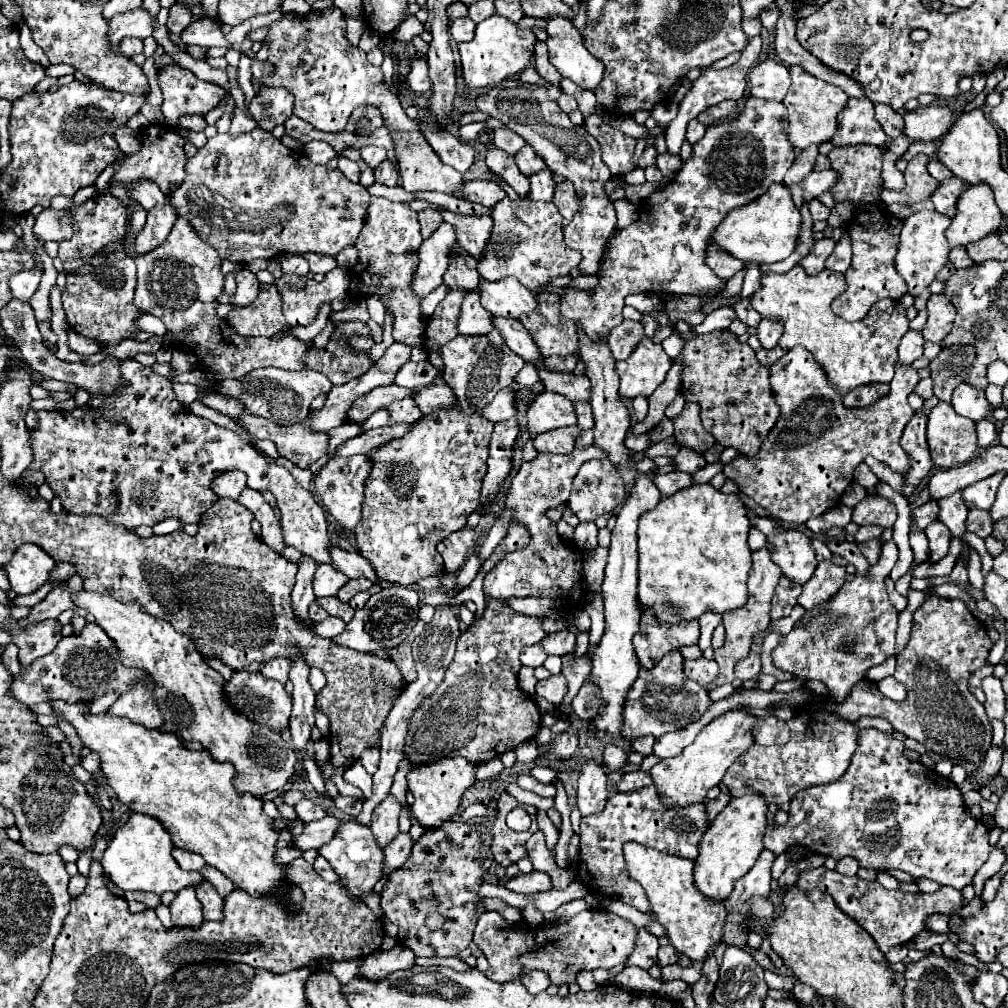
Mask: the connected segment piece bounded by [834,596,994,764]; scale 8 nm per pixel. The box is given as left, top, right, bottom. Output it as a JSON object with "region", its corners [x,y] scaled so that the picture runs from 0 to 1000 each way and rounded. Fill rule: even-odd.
{"region":[[[925,591],[907,607],[903,635],[889,651],[887,673],[899,681],[899,694],[887,696],[875,690],[869,679],[858,674],[849,677],[843,688],[827,698],[829,708],[839,716],[853,710],[879,712],[889,724],[917,738],[919,744],[972,758],[984,740],[984,718],[976,700],[960,685],[960,673],[980,659],[984,639],[978,621],[962,609],[954,595]]]}

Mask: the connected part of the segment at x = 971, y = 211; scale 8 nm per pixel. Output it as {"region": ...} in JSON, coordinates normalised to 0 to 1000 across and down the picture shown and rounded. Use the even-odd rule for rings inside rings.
{"region":[[[976,183],[962,185],[950,198],[948,214],[938,228],[938,238],[942,246],[960,244],[974,238],[982,230],[990,228],[994,222],[994,212],[988,206],[984,188]]]}

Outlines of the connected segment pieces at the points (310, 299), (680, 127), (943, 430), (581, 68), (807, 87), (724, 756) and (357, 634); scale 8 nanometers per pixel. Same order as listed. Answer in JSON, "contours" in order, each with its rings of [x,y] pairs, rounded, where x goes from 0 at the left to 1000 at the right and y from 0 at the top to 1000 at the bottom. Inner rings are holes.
{"contours":[[[[331,266],[323,272],[319,280],[310,276],[302,278],[300,288],[294,288],[290,282],[280,276],[274,278],[274,286],[279,294],[280,309],[289,324],[305,323],[313,317],[315,306],[319,300],[327,300],[331,296],[339,296],[345,290],[345,268]]],[[[748,36],[748,38],[744,38],[742,48],[736,52],[736,58],[734,58],[736,62],[732,62],[732,63],[728,63],[724,67],[718,67],[718,69],[706,69],[706,67],[702,67],[702,69],[696,71],[696,75],[687,83],[687,89],[675,101],[673,115],[669,117],[669,121],[665,121],[665,125],[659,131],[659,137],[661,137],[661,143],[663,143],[663,151],[665,153],[675,153],[675,147],[677,147],[677,143],[681,139],[681,125],[683,125],[683,121],[687,117],[690,117],[694,111],[698,111],[700,107],[704,107],[704,105],[708,105],[708,103],[712,103],[716,99],[722,99],[722,97],[736,99],[738,89],[740,89],[740,75],[742,75],[744,67],[750,65],[750,62],[752,62],[754,46],[756,46],[756,38],[754,36]]],[[[931,399],[923,407],[919,433],[929,464],[954,462],[968,452],[968,421],[950,413],[942,399]]],[[[550,16],[544,20],[544,56],[546,63],[569,83],[589,91],[599,77],[599,63],[587,56],[565,20]]],[[[790,65],[784,67],[784,77],[786,77],[786,83],[776,101],[782,107],[782,121],[784,121],[782,139],[786,141],[786,145],[798,149],[804,143],[815,143],[825,139],[825,135],[831,129],[831,113],[837,109],[841,101],[839,91],[827,83],[821,83],[817,79],[804,75],[802,71]]],[[[722,704],[716,710],[708,712],[702,720],[698,720],[698,724],[690,730],[688,738],[679,742],[675,750],[669,750],[651,758],[645,764],[645,768],[649,778],[655,782],[659,800],[698,796],[702,782],[712,780],[718,772],[718,766],[724,762],[724,758],[734,748],[738,748],[744,740],[750,738],[748,736],[750,716],[752,716],[752,710],[742,708],[740,704]]],[[[397,581],[381,583],[379,587],[367,591],[367,595],[363,597],[363,609],[361,603],[353,605],[351,613],[343,619],[343,625],[335,629],[331,637],[349,645],[369,649],[381,647],[385,643],[395,643],[395,639],[399,639],[409,629],[409,623],[415,617],[415,605],[417,605],[417,591],[411,583],[397,583]],[[373,593],[377,597],[373,597]]]]}

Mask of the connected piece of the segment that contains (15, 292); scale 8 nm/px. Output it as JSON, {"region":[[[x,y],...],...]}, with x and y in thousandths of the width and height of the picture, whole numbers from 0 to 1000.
{"region":[[[38,266],[18,270],[18,272],[12,274],[12,278],[10,278],[12,294],[18,296],[18,298],[24,298],[24,300],[30,298],[30,296],[34,294],[34,290],[38,288],[40,276],[42,276],[42,268],[38,268]]]}

